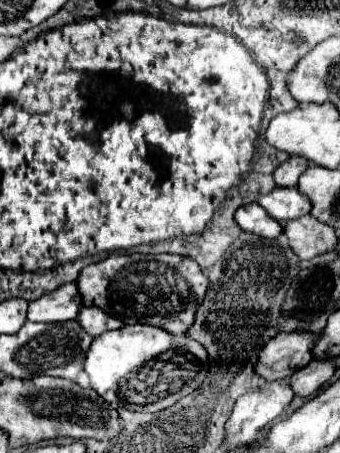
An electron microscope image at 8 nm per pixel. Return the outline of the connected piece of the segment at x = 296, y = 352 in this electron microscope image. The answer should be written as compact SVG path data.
M279 333L265 343L257 361L253 363L253 371L265 381L289 377L313 359L313 341L315 335L311 333Z

